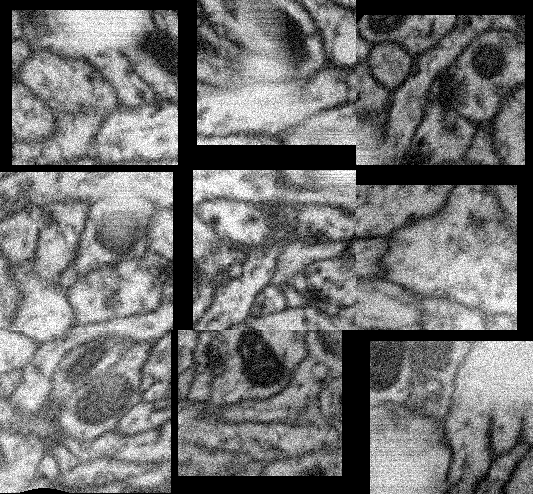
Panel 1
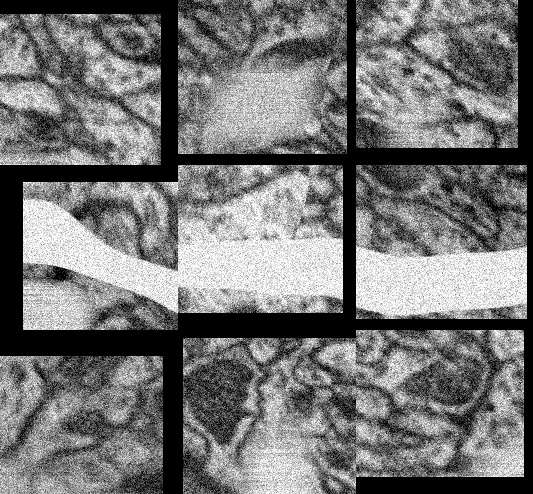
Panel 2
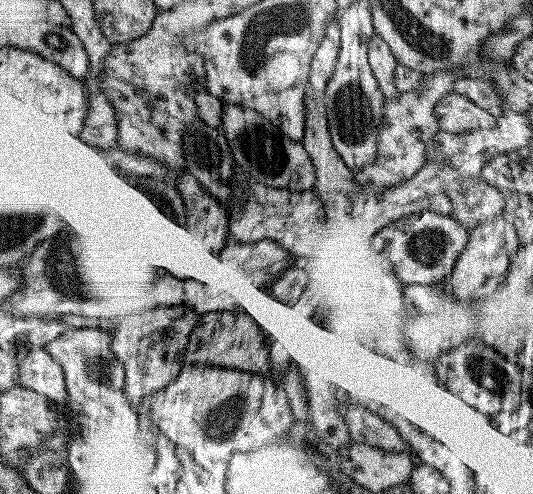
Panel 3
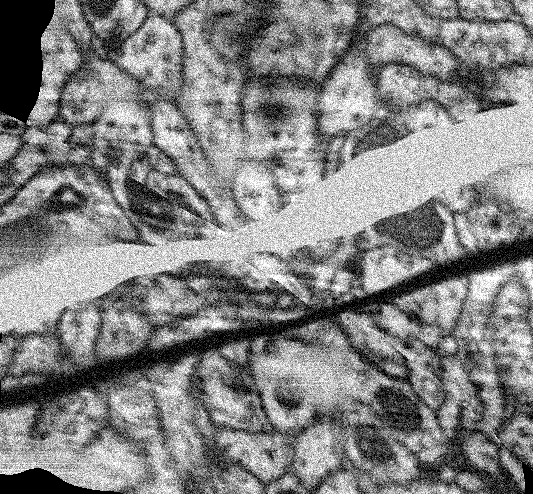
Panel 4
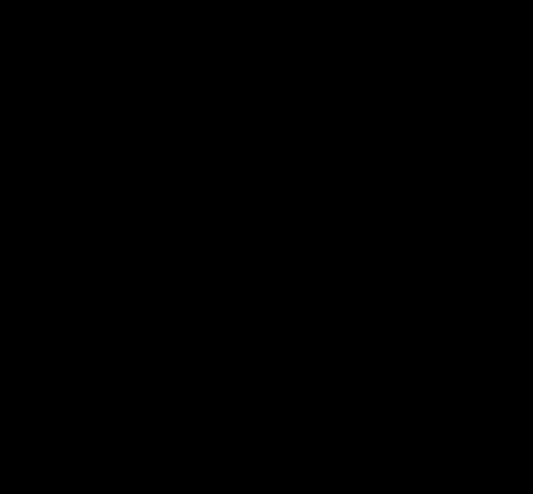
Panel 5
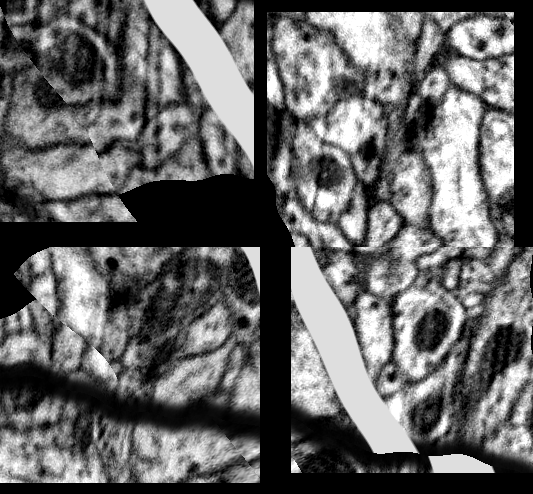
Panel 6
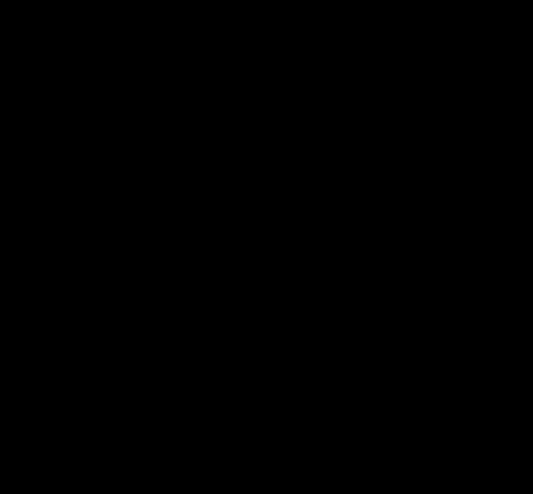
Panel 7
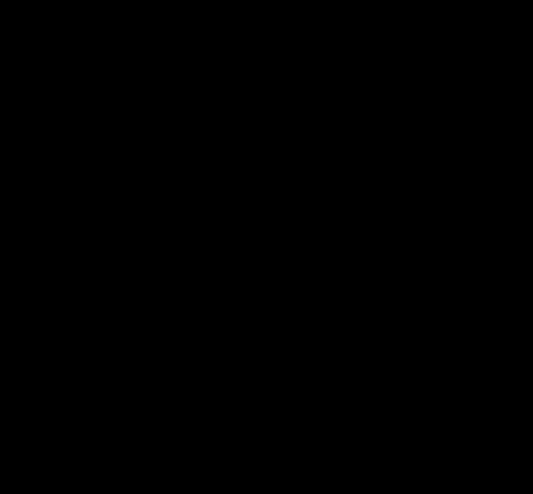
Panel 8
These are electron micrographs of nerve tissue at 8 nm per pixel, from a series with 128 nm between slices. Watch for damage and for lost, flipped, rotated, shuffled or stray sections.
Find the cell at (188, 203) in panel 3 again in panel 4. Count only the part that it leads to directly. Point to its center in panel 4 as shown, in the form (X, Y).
(259, 198)

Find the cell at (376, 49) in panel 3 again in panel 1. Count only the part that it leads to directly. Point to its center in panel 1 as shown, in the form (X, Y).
(172, 22)

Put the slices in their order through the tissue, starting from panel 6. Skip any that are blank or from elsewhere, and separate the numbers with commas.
6, 2, 1, 4, 3

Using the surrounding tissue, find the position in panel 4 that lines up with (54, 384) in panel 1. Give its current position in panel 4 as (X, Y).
(374, 464)

